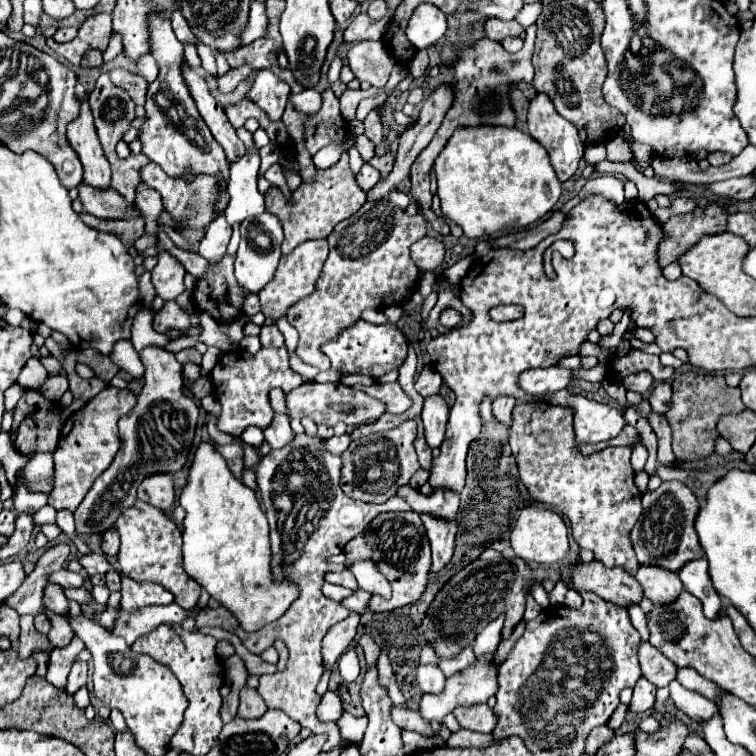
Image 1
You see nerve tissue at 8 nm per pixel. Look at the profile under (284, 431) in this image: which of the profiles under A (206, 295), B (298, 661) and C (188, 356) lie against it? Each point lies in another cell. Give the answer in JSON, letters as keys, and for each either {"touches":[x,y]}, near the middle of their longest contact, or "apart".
{"A":"apart","B":{"touches":[286,445]},"C":"apart"}

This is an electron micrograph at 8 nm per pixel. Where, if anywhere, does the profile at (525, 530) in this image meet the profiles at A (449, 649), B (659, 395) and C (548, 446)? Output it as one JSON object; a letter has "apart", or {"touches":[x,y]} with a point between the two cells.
{"A":{"touches":[522,559]},"B":"apart","C":{"touches":[551,509]}}

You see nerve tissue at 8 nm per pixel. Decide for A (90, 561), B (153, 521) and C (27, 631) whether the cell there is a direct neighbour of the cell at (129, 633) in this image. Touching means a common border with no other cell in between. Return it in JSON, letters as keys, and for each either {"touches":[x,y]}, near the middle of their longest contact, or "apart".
{"A":"apart","B":{"touches":[181,606]},"C":"apart"}

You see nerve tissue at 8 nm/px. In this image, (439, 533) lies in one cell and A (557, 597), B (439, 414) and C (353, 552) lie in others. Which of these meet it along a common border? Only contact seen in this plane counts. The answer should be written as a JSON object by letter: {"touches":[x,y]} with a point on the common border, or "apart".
{"A":"apart","B":"apart","C":"apart"}

